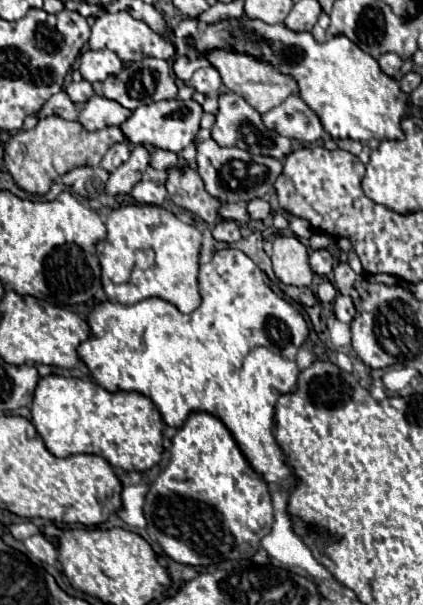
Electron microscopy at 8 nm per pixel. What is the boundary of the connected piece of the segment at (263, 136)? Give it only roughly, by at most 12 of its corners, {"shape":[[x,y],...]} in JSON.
{"shape":[[235,93],[219,95],[211,137],[221,147],[283,159],[291,139],[267,129]]}

